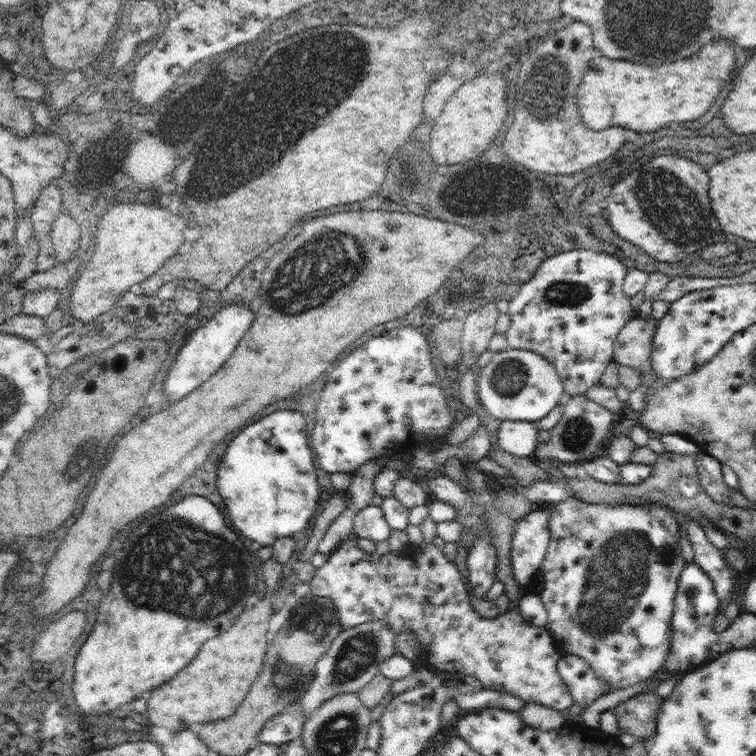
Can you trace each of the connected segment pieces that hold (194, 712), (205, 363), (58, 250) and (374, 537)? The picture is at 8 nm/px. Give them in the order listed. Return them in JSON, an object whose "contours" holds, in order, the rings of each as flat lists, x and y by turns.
{"contours":[[[264,598,254,608,246,610,228,632,208,640,200,648,198,656,174,680,152,692,152,698,148,700,150,722,156,724,156,727,176,730,177,733,188,728,186,720,188,724,200,720,210,723,234,714,258,678,258,672,262,670,262,660,266,654,266,632,272,612,270,598]],[[234,304,234,306,228,306,190,335,165,377,164,393,170,403,182,400,186,395,197,390,218,368,222,368,222,364,230,358,230,354,240,344,240,338,252,326,252,320,254,320,252,312,254,311,251,305]],[[60,212,54,224,52,224,50,236,55,250,56,263,67,261,76,254,80,246,81,226,76,218,68,212]],[[374,504,355,514,353,526,355,539,366,538,366,540,372,540,374,544,389,540,390,525,385,519,383,510]]]}

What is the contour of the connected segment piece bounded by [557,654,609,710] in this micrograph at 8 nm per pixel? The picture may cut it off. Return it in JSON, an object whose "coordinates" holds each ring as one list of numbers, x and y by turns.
{"coordinates":[[564,654,557,662,557,669,570,689,574,703,583,710,598,697,609,693,606,679,600,677,588,662,576,654]]}

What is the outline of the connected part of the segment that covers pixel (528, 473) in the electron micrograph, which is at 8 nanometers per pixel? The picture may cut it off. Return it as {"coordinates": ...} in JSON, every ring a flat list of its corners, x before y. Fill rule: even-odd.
{"coordinates":[[500,445,492,448,488,452,488,456,493,458,500,466,506,467,508,474,511,474,524,487,526,483,531,481,540,481,540,479,554,479,548,472,542,470,536,464,536,460,532,462,531,457,523,457,510,454,502,449]]}

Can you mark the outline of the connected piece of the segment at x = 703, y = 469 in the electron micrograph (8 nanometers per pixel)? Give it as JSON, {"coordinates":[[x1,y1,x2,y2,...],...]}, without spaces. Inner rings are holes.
{"coordinates":[[700,452,696,456,698,468,698,484,705,491,707,497,715,503,732,505,730,487,723,481,723,464,713,456]]}

